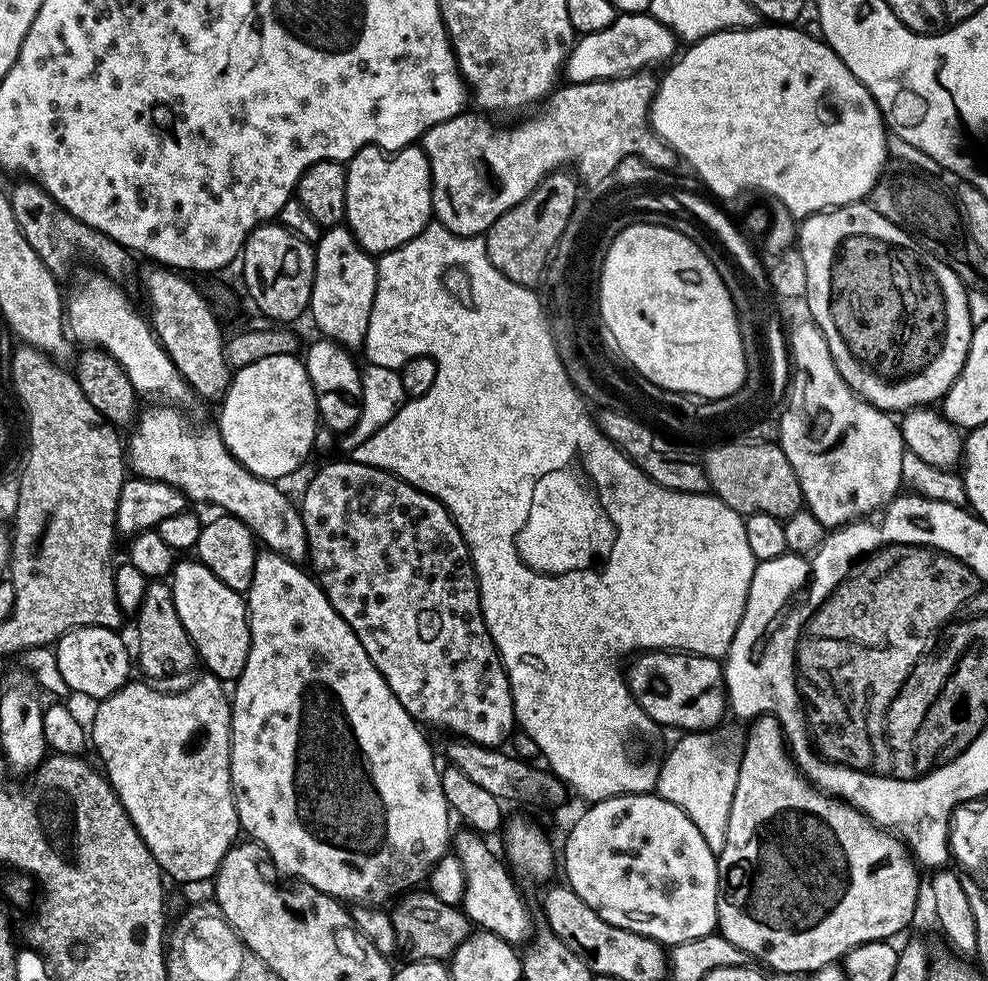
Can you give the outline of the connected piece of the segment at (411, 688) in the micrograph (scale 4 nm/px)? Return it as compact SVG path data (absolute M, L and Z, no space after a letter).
M344 458L318 469L313 474L312 481L304 492L304 501L299 501L298 507L302 522L306 526L307 563L312 564L311 575L328 595L330 606L334 606L334 610L348 623L350 630L354 630L358 642L362 642L362 650L366 650L370 662L374 662L378 674L382 674L386 686L390 686L398 702L402 702L404 709L421 726L429 724L432 728L445 728L446 731L452 732L448 734L453 737L463 738L469 740L471 744L481 744L493 750L499 749L503 745L500 743L504 739L505 743L517 727L512 691L508 685L504 663L500 661L500 655L496 652L484 621L484 611L480 605L480 584L476 581L476 569L472 567L468 543L464 541L464 536L458 530L446 506L442 506L442 502L438 502L430 494L410 486L405 480L399 480L398 477L391 476L374 466L362 466L350 458Z

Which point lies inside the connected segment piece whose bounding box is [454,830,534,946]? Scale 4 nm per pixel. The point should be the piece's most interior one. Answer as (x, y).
(493, 904)

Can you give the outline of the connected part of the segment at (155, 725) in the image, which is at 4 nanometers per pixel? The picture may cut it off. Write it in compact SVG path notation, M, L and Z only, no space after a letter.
M204 674L201 680L194 681L185 692L159 692L158 689L151 688L148 684L129 682L95 705L96 713L92 716L92 726L90 724L91 747L96 747L96 752L100 755L101 760L99 763L108 777L108 783L116 792L120 805L126 810L128 817L132 819L132 824L138 830L140 837L146 842L150 854L154 854L161 873L168 878L173 876L181 885L199 879L213 879L220 868L220 863L224 861L233 844L237 843L239 836L236 835L241 835L242 832L240 819L236 813L236 803L232 797L232 779L230 778L232 705L229 693L226 688L224 692L224 688L225 685L211 674Z

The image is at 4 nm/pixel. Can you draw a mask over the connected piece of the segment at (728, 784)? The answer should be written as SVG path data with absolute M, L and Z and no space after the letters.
M704 732L683 733L665 760L661 761L654 790L687 814L711 852L718 856L725 845L726 826L729 824L730 806L733 805L740 767L739 761L735 757L730 758L710 736Z

